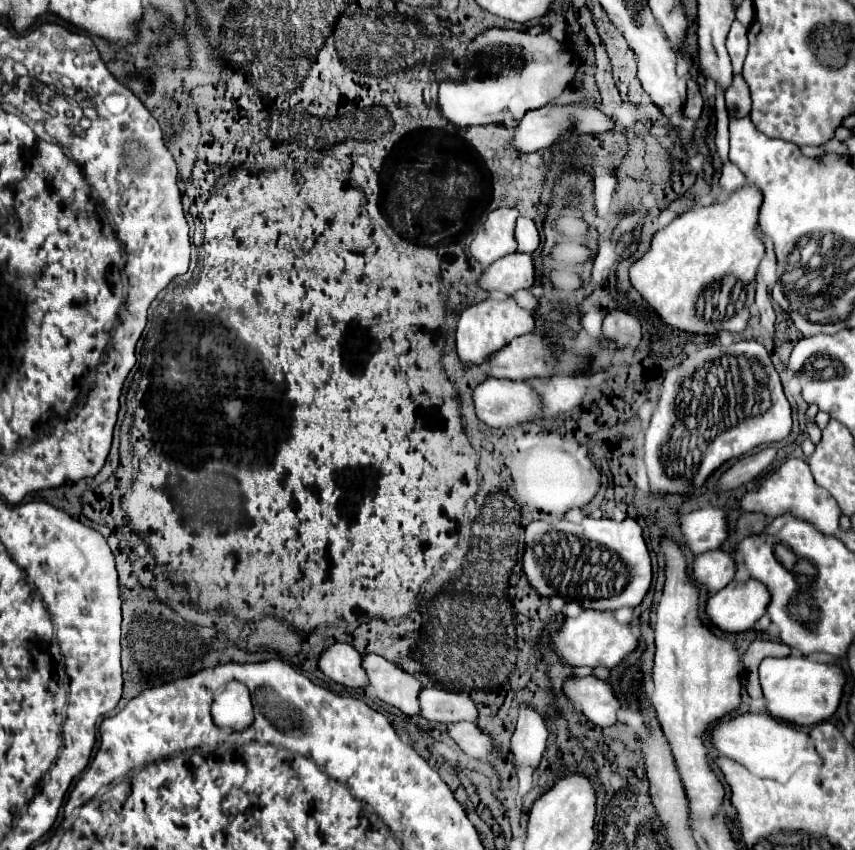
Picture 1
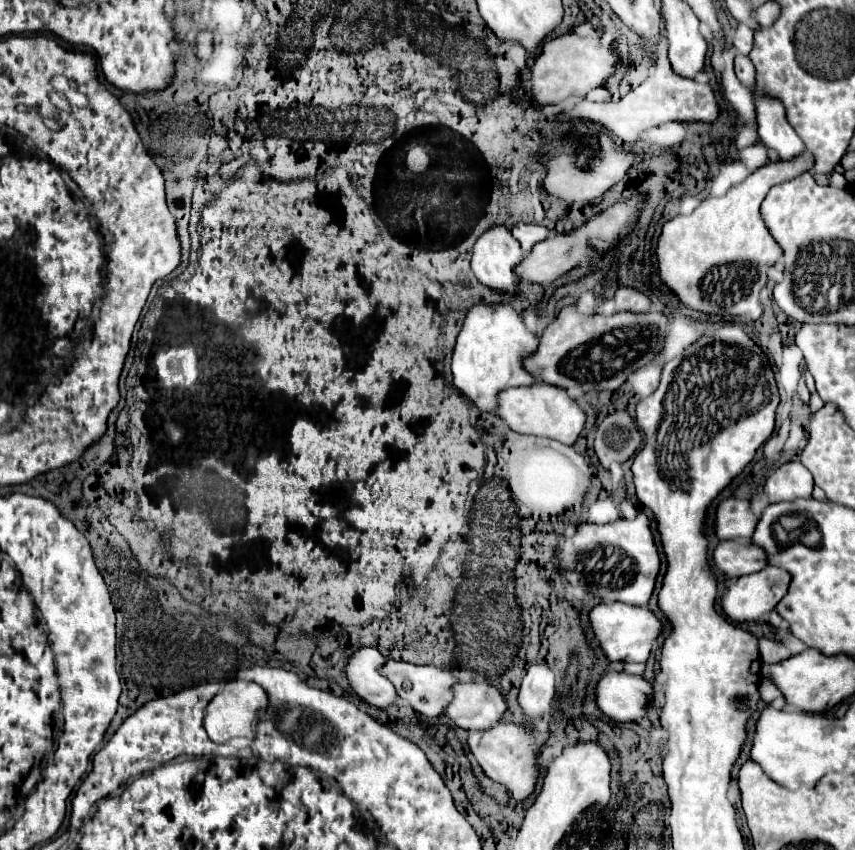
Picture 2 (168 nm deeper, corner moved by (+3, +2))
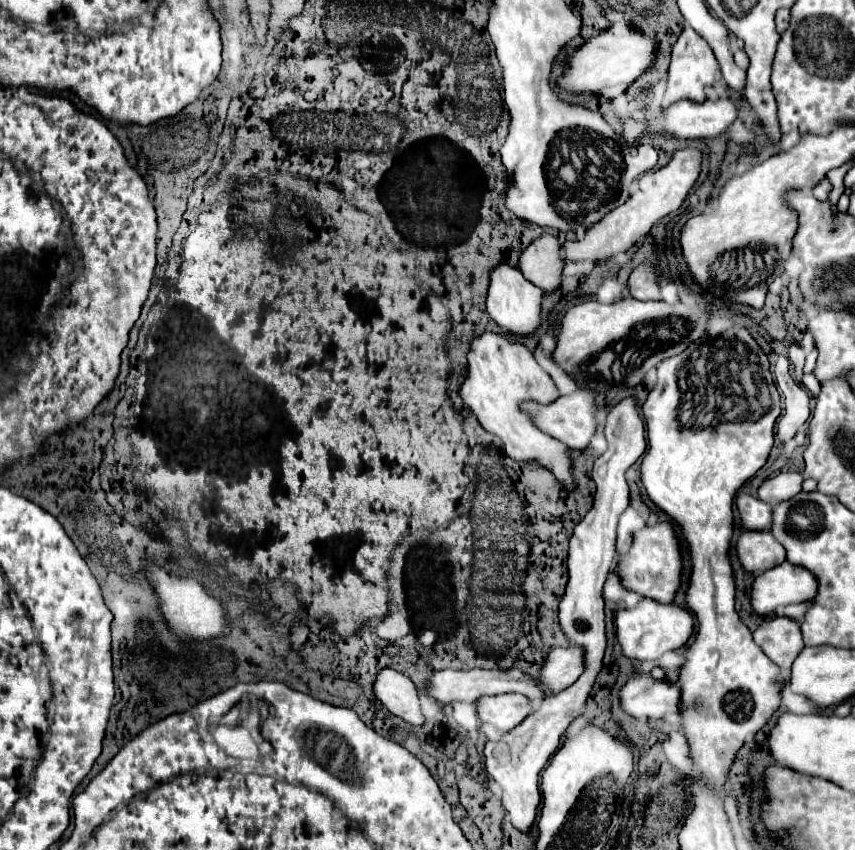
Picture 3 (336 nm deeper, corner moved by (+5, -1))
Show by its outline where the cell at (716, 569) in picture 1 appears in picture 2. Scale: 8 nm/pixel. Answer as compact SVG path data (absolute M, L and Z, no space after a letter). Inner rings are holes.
M721 541L713 551L715 569L727 577L743 577L761 571L767 565L767 555L755 545L737 545L735 541Z

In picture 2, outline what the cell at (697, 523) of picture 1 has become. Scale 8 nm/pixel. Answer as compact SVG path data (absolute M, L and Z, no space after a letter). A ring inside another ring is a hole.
M725 499L715 511L715 535L721 541L735 537L751 537L757 525L757 517L749 509L749 501Z

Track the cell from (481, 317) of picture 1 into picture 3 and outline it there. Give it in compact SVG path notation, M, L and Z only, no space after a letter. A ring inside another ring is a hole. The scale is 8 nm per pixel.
M485 332L471 342L471 350L467 354L467 378L459 390L463 402L477 416L481 426L501 438L501 450L505 456L517 460L521 466L535 462L541 468L547 468L567 492L575 490L573 482L573 462L571 448L563 442L547 436L543 430L535 426L527 412L521 412L521 404L533 400L537 404L551 404L561 394L551 380L551 376L537 364L533 354L519 342L509 342L499 334Z

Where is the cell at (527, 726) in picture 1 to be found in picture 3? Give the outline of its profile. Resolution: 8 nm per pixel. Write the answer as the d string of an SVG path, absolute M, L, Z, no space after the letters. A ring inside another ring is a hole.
M567 646L567 648L555 648L549 652L543 668L541 668L541 684L545 686L545 692L549 696L561 692L563 688L571 686L583 672L585 660L583 660L583 648L579 646Z

